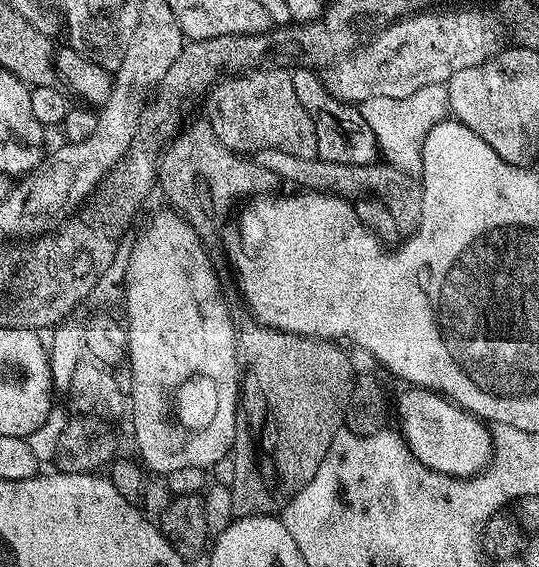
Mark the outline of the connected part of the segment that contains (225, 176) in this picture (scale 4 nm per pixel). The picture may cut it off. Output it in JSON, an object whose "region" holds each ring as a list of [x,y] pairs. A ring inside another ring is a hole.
{"region":[[[198,116],[170,145],[166,138],[162,146],[168,148],[160,148],[166,159],[157,169],[159,189],[205,242],[211,242],[217,236],[226,220],[226,214],[232,208],[234,198],[268,196],[275,193],[272,191],[282,184],[275,169],[272,171],[269,165],[232,153],[231,149],[216,139],[206,116]]]}

